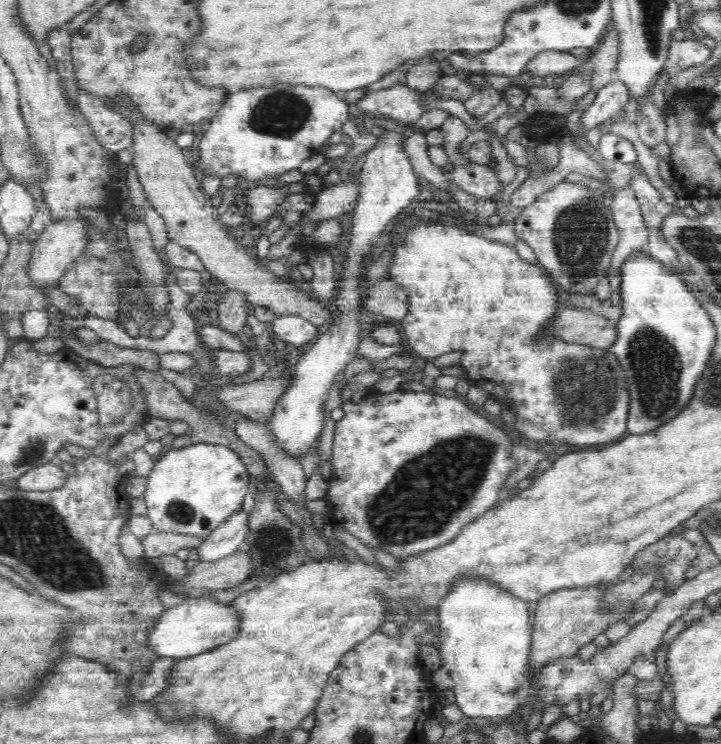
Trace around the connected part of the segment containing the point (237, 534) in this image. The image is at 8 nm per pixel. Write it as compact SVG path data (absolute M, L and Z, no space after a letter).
M235 511L195 548L193 556L199 562L216 562L226 558L243 549L248 529L248 516L244 512Z

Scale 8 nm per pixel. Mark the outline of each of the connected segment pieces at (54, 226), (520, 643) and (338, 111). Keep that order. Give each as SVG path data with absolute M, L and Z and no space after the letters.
M62 218L58 222L50 223L34 242L27 270L30 283L40 290L48 290L56 286L67 268L76 257L85 252L86 248L88 246L86 246L86 224L84 222L80 222L76 218Z
M462 580L458 582L442 600L437 610L440 616L440 654L447 676L454 683L453 691L460 710L472 718L478 716L498 719L512 715L518 706L527 702L532 690L535 673L530 670L530 650L533 649L533 624L528 603L503 592L495 584L480 580Z
M278 81L273 85L264 85L264 88L234 92L228 96L226 104L216 112L214 118L211 118L210 127L203 132L199 148L194 154L200 161L198 171L220 180L230 175L243 177L250 183L260 179L279 179L284 172L298 169L301 163L320 153L320 148L328 138L344 126L348 115L348 103L342 95L324 86Z

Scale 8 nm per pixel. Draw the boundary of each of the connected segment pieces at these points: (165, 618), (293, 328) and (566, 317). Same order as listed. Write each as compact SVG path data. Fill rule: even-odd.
M207 596L188 597L183 603L166 609L149 636L149 647L161 657L186 659L217 649L233 641L240 632L239 614L229 604Z
M279 315L272 320L273 334L286 344L304 346L320 334L318 327L300 315Z
M568 307L552 318L548 331L569 342L607 349L617 339L617 321L589 310Z

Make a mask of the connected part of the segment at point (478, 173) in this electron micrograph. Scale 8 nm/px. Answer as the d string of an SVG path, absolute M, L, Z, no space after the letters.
M474 163L470 166L454 166L447 178L476 198L492 198L502 186L490 166Z

